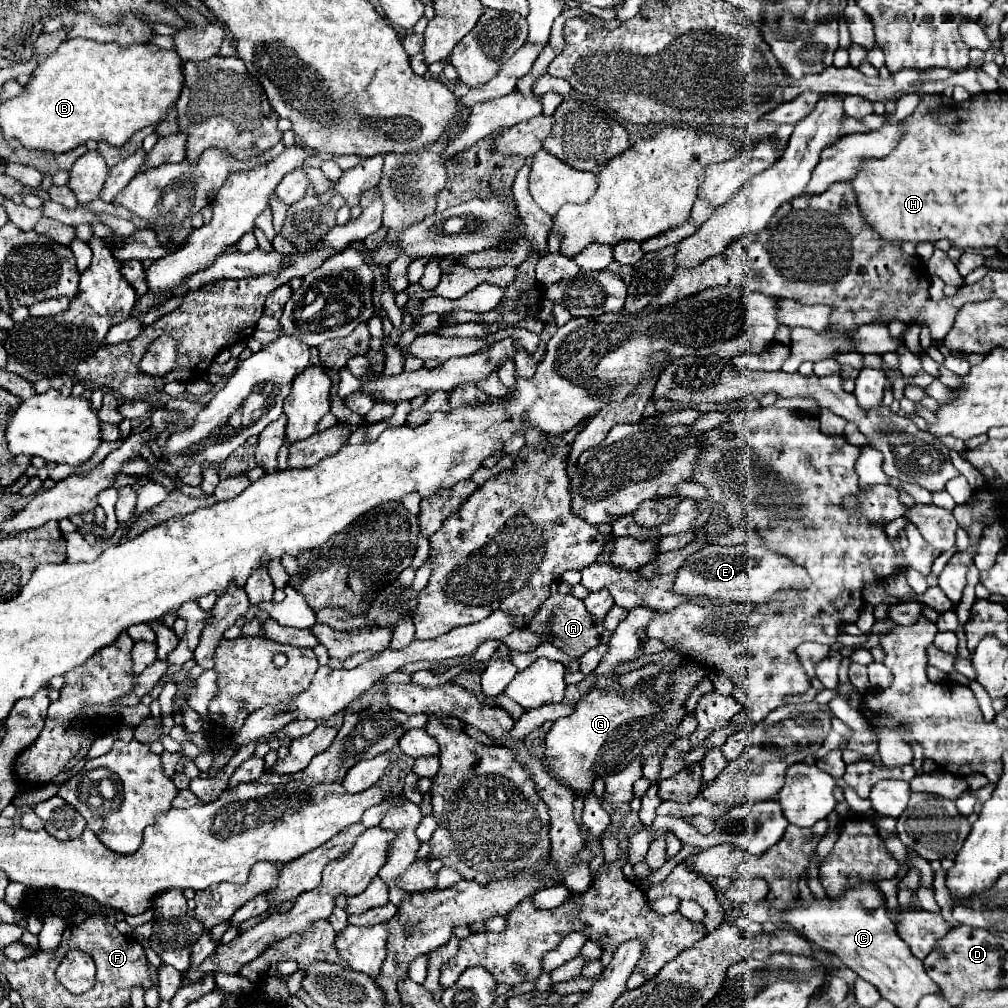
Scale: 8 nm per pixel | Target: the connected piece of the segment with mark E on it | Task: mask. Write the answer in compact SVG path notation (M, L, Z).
M711 544L697 554L691 554L677 570L673 590L685 596L707 596L731 602L767 604L779 592L801 590L809 582L809 574L803 566L797 566L789 558L775 554L763 546L717 546Z

